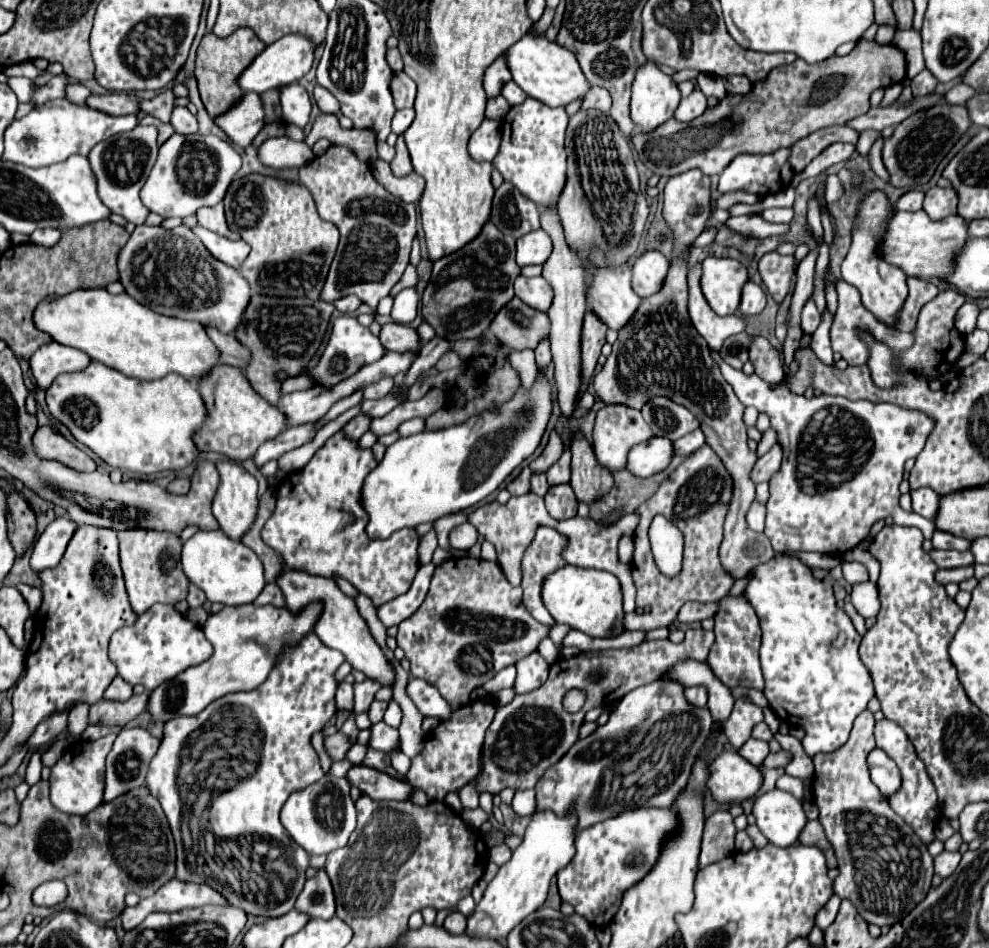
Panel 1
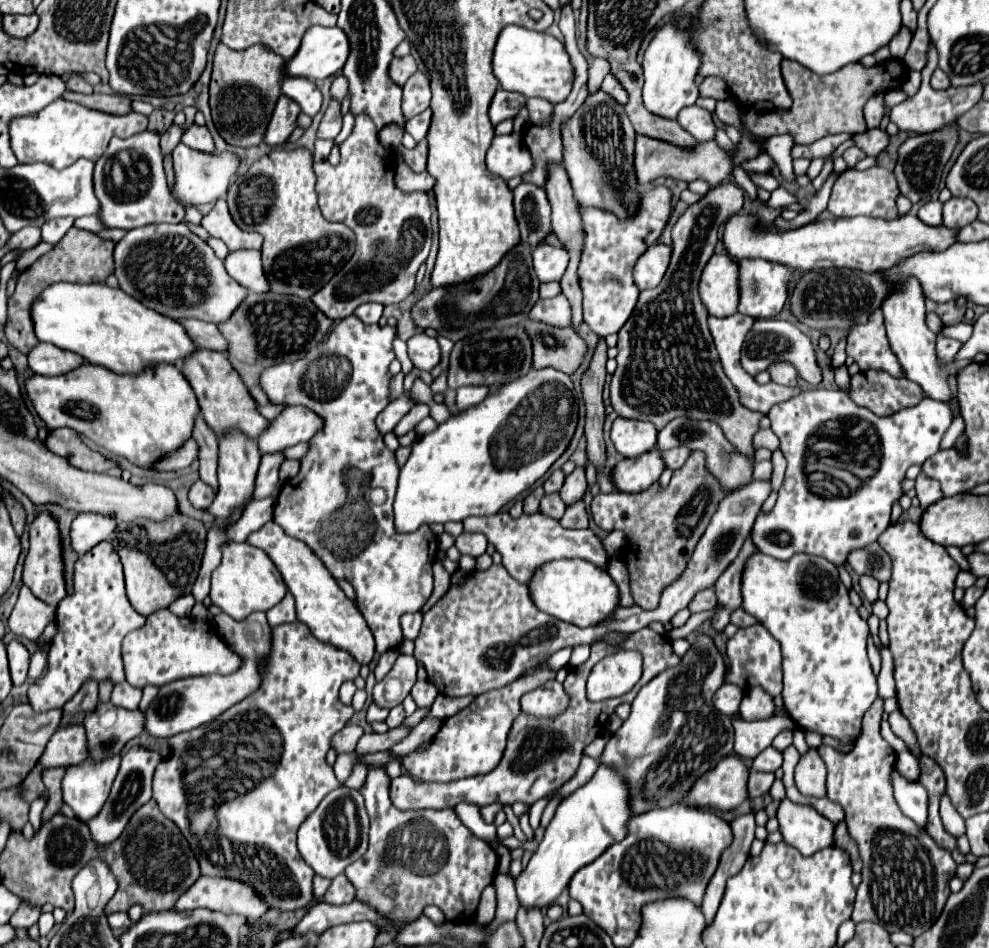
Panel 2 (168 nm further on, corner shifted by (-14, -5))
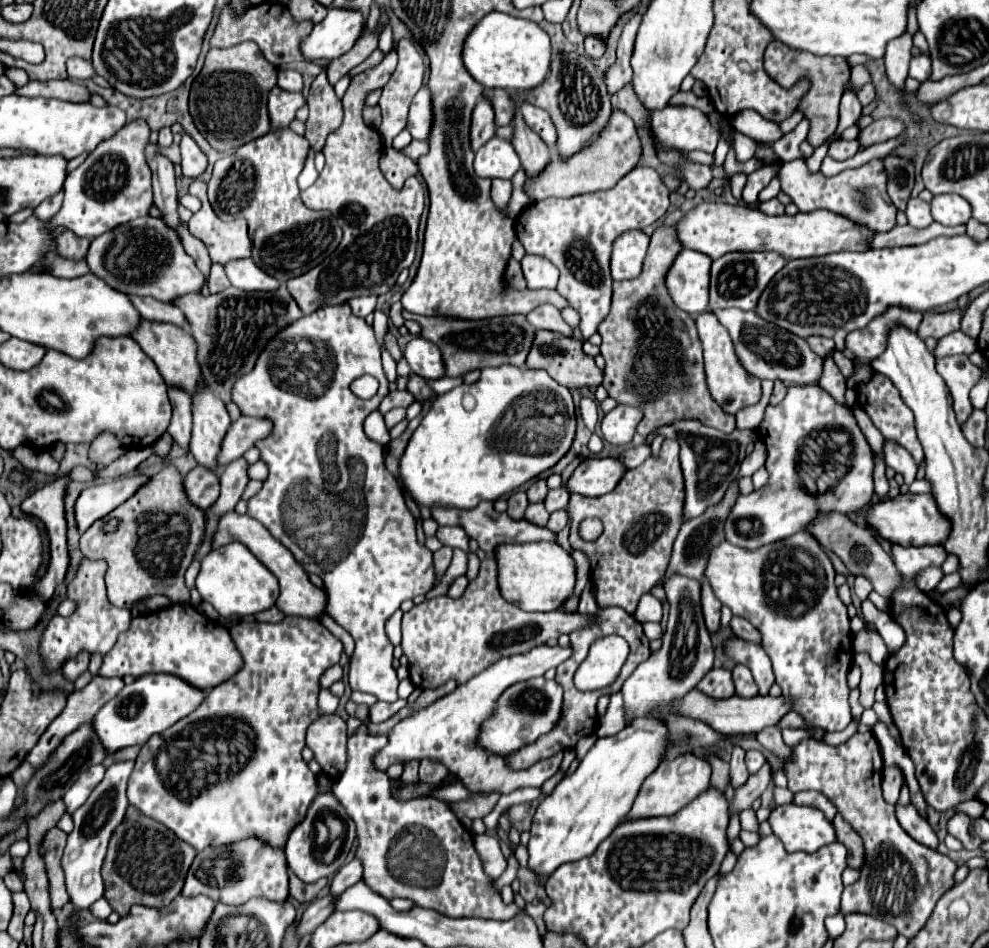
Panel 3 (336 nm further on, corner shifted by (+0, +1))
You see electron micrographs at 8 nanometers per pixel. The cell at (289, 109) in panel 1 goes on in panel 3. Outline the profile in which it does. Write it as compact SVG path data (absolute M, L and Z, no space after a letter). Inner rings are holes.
M280 68L278 70L278 86L282 90L288 90L288 92L300 92L302 90L302 76L300 76L300 72Z

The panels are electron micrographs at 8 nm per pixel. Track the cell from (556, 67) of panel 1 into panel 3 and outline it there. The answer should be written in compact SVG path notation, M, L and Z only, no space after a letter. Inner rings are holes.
M490 12L480 18L466 36L462 62L468 74L484 88L526 92L540 86L550 72L550 38L536 22L504 12Z

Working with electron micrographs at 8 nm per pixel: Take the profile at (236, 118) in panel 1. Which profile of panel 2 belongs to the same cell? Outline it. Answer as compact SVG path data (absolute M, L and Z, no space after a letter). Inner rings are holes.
M280 94L276 108L272 112L270 124L264 132L264 144L268 146L280 146L288 140L288 136L292 134L292 130L296 128L296 116L300 114L300 106L294 104L294 100L290 100L288 96Z

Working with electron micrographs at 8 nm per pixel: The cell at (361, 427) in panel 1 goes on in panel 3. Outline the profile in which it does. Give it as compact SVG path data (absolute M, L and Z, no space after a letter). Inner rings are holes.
M394 390L394 392L390 392L390 394L382 400L382 406L380 406L378 410L380 410L382 414L386 414L388 410L398 408L398 406L408 408L412 402L416 402L416 398L414 398L412 392L408 392L408 390Z

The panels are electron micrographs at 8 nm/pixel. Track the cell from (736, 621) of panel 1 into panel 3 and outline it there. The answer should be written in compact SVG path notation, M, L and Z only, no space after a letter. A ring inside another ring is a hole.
M734 638L726 646L726 654L734 658L738 664L746 664L752 670L760 694L766 696L774 684L774 672L772 672L770 658L762 650L762 646L754 646L752 642L742 642L742 638Z

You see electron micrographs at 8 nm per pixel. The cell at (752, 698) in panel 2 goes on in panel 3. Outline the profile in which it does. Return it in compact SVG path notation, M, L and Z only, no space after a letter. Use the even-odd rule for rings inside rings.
M738 664L734 670L734 684L736 684L736 694L742 696L742 698L750 698L750 696L756 696L758 694L758 686L752 678L752 672L748 670L748 666L744 664Z

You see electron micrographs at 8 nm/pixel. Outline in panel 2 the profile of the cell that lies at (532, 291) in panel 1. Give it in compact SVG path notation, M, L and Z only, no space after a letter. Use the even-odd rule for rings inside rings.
M558 294L554 298L540 298L534 308L530 310L532 320L540 320L544 324L552 326L570 326L570 302L564 294Z

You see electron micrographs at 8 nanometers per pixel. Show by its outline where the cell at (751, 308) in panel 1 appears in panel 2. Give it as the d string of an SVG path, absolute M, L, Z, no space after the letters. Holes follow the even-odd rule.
M740 260L740 314L774 318L784 302L792 270L768 260Z

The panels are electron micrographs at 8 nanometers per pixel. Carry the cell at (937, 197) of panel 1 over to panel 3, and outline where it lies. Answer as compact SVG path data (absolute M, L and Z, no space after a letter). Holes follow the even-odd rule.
M940 194L932 200L932 216L944 226L968 224L972 218L972 206L958 194Z

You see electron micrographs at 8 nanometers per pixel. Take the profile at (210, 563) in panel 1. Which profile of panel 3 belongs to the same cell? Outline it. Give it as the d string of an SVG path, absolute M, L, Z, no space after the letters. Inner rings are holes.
M238 542L212 550L202 558L202 570L196 578L196 588L202 594L202 600L212 604L214 610L224 618L254 616L262 610L272 608L278 598L276 578L266 566L262 566L262 562L254 558L254 554L250 556L248 550Z

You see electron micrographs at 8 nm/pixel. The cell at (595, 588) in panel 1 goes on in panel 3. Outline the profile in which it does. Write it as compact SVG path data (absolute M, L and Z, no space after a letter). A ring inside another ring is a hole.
M540 540L526 544L500 544L494 558L498 564L498 588L502 598L526 612L558 610L574 590L572 558L556 542Z

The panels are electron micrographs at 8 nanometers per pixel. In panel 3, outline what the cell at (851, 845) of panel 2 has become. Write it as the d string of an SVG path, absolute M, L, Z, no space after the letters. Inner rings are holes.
M838 814L834 818L834 828L836 828L836 836L838 836L838 842L842 842L846 848L848 848L848 866L852 868L862 868L862 862L864 862L864 842L860 838L860 834Z

